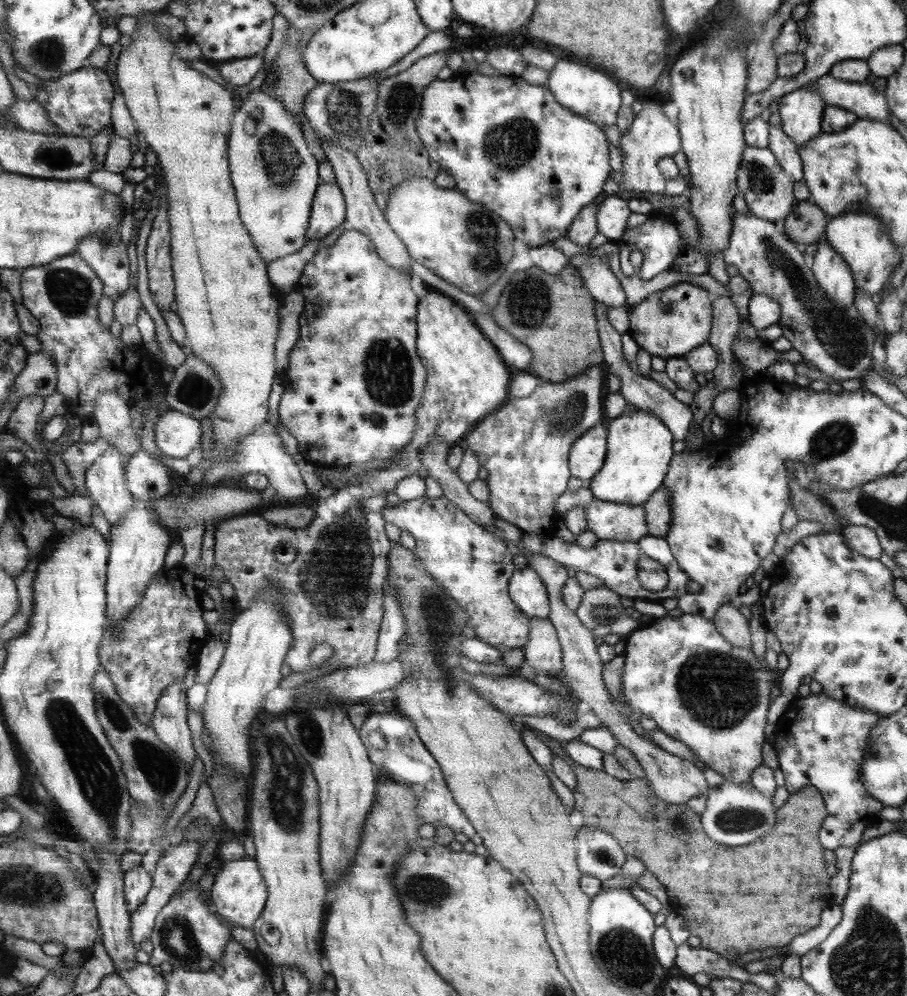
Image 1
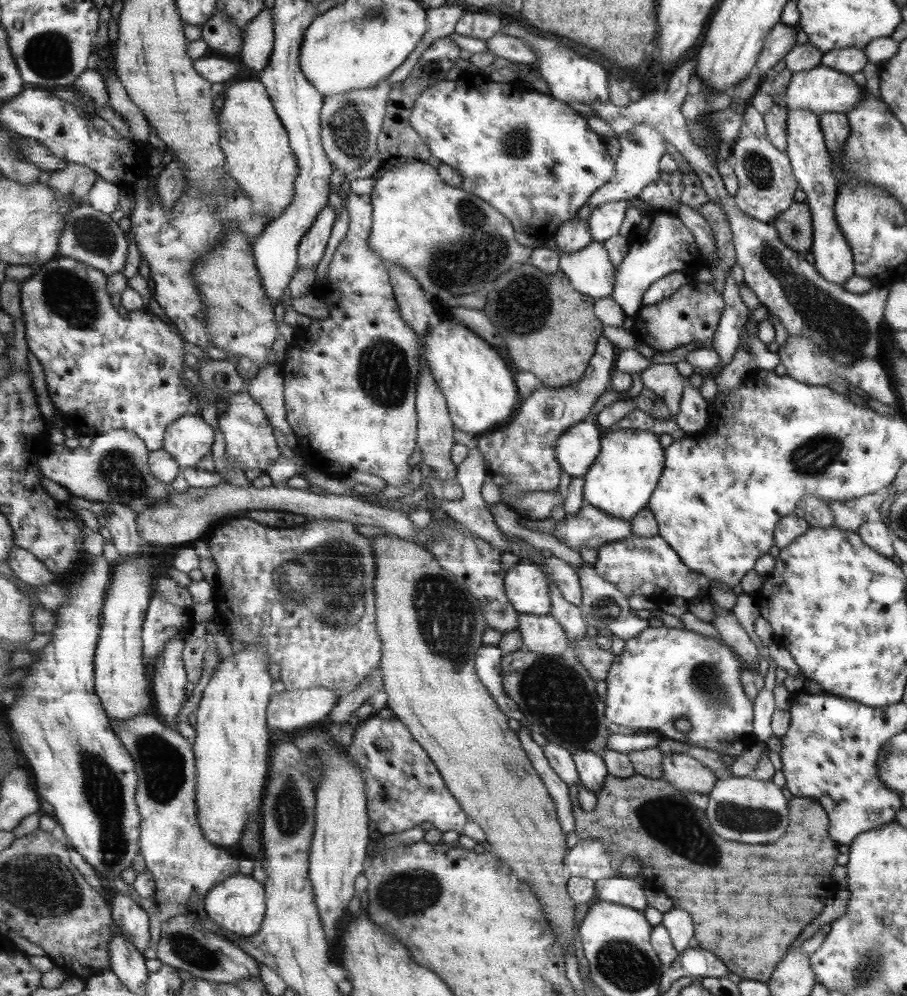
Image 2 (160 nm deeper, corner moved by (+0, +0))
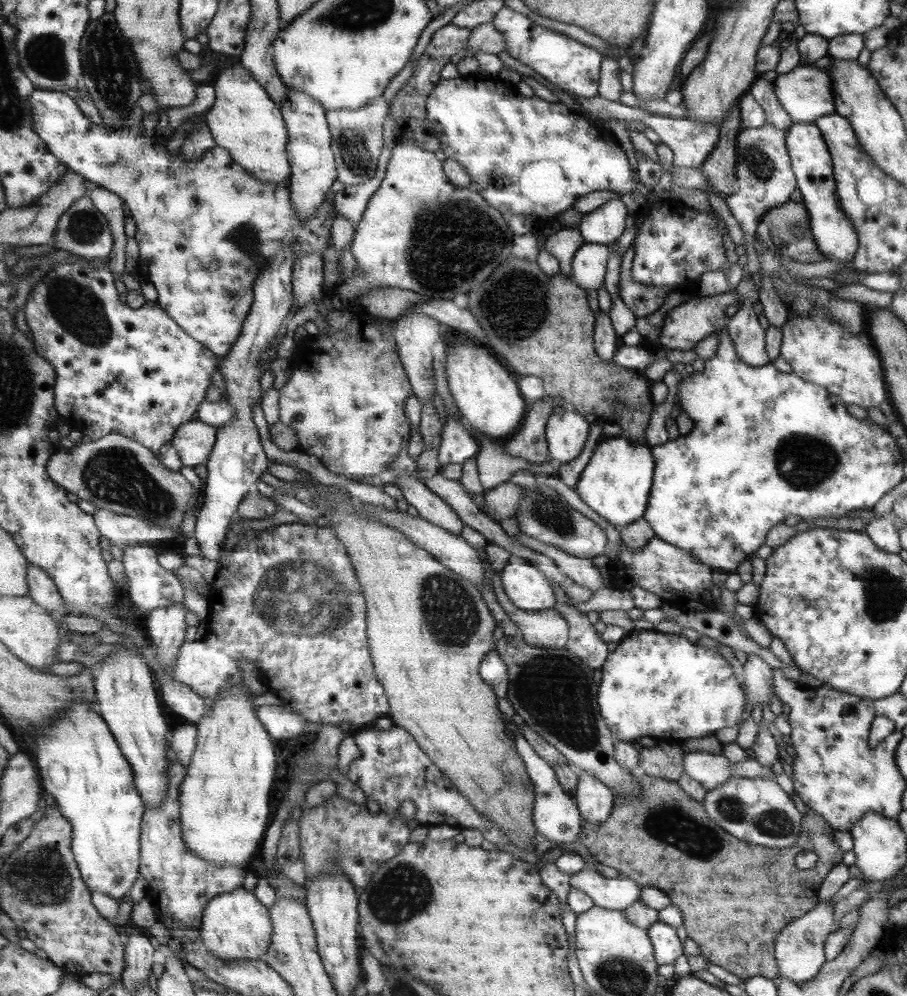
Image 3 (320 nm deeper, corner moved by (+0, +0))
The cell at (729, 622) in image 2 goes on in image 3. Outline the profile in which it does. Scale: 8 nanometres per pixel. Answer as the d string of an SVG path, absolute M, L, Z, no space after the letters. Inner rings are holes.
M749 653L742 666L742 679L746 688L747 702L751 706L765 706L774 695L771 691L772 668L757 655Z

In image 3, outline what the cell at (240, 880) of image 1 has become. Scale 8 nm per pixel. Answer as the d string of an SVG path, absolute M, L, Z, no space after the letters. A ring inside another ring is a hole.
M239 889L216 896L206 908L200 928L199 945L211 950L221 961L260 960L271 947L274 924L270 910L255 896L254 892Z

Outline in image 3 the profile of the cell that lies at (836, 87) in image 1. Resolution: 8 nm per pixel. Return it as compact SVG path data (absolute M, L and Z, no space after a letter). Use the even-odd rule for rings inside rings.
M815 65L793 67L788 72L778 74L772 80L772 85L776 99L782 109L791 117L792 124L807 124L835 112L833 85L829 73Z

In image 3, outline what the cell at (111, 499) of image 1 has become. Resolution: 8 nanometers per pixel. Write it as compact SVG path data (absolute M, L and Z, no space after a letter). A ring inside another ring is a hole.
M132 545L123 548L126 552L124 558L124 572L127 576L127 583L124 590L128 592L129 603L139 609L139 614L145 619L151 612L159 608L171 608L175 603L182 603L185 600L183 592L183 581L178 580L173 571L163 568L159 562L155 548L150 545Z

